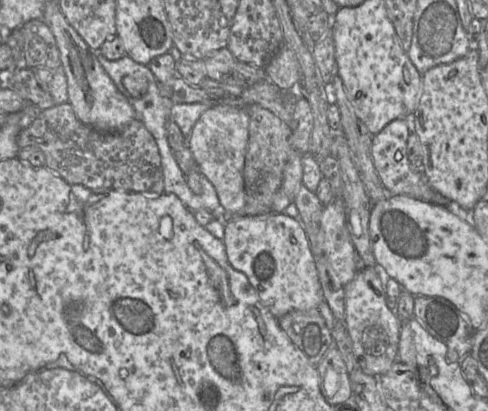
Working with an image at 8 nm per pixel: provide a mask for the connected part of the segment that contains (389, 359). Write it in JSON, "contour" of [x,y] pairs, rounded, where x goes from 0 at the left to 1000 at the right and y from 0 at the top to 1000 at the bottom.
{"contour":[[[764,650],[736,657],[721,684],[703,698],[707,720],[707,788],[721,827],[723,856],[742,900],[777,917],[814,878],[822,781],[793,747],[793,718],[783,684]]]}

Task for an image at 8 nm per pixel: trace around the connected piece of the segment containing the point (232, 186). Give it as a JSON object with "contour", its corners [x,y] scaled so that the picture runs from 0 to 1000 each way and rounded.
{"contour":[[[441,251],[404,292],[387,326],[385,353],[408,414],[439,453],[465,526],[492,526],[502,501],[498,414],[510,333],[506,258]]]}

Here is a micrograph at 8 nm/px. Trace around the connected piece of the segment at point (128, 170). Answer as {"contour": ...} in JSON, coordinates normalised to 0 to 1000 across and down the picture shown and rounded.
{"contour":[[[133,248],[80,270],[72,292],[41,319],[35,350],[41,363],[80,363],[92,380],[92,406],[102,416],[150,448],[168,450],[186,462],[230,462],[301,474],[330,474],[338,462],[324,355],[293,297],[281,287],[275,287],[248,316],[205,319],[168,299],[158,287],[145,253]]]}

